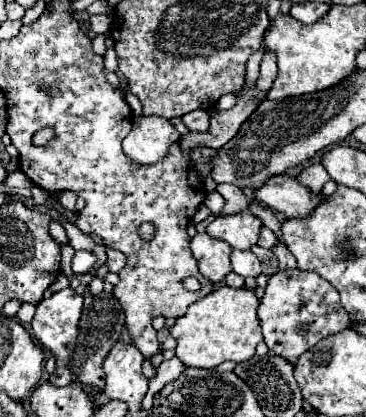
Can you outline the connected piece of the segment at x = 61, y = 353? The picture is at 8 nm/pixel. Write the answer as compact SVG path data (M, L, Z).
M63 289L59 293L53 293L49 299L43 299L41 303L37 303L37 313L31 321L31 333L57 359L57 371L49 377L49 381L57 387L69 385L73 381L73 373L69 371L69 357L77 341L77 323L81 317L81 309L83 309L83 297L75 289Z

